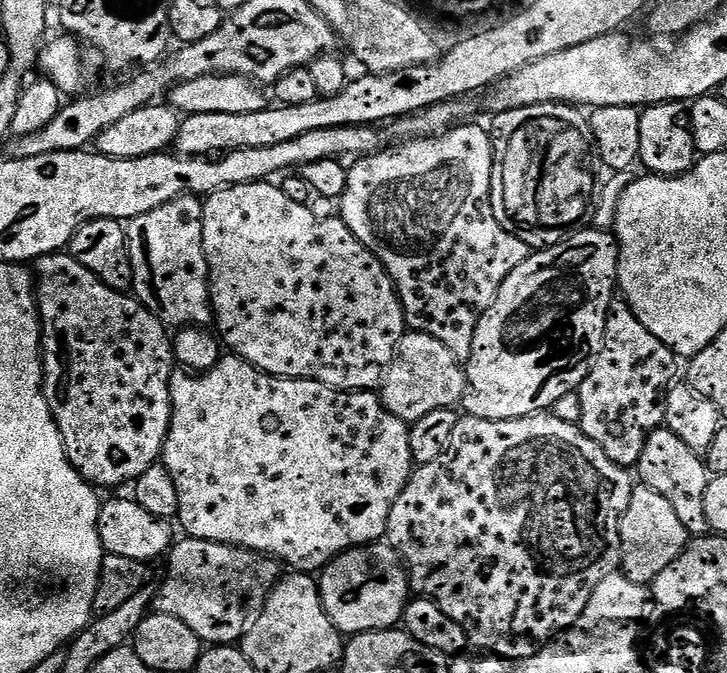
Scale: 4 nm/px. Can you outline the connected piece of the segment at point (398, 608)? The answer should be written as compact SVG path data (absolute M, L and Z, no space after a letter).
M387 542L366 544L349 548L328 561L318 576L320 597L324 609L334 626L345 637L357 636L359 632L383 632L385 628L396 628L404 619L404 609L410 603L410 576L395 548Z

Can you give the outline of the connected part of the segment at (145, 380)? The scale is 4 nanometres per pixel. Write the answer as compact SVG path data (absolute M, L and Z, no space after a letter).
M71 254L41 256L39 260L35 261L34 287L36 302L40 309L40 347L44 354L44 393L56 419L58 430L64 439L64 449L68 460L80 471L80 477L97 489L116 488L119 484L131 485L139 476L146 474L146 470L150 470L150 466L154 466L161 459L164 443L170 430L172 421L170 382L174 371L174 357L169 329L164 321L159 320L149 308L145 308L135 295L128 292L116 292L110 286L106 286L94 274L90 274L90 270L86 270L86 266L79 264Z

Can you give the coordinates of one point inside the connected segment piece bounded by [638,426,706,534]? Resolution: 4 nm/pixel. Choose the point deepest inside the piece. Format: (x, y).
(667, 465)

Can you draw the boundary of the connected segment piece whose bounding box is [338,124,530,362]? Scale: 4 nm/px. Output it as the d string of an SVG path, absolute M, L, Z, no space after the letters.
M466 124L453 127L451 130L433 135L431 138L420 138L415 142L408 142L405 148L400 148L397 152L384 152L377 150L369 155L359 157L355 161L356 165L348 168L348 181L346 190L338 198L340 204L339 219L344 221L344 225L363 242L364 247L369 248L384 264L388 277L392 279L396 286L396 291L400 293L400 305L404 308L404 319L407 327L413 332L425 332L438 342L442 342L448 349L462 362L467 362L474 346L474 330L482 318L482 314L492 305L502 282L510 278L510 274L530 254L529 246L522 242L514 234L510 234L494 218L492 209L492 137L487 127L479 128L476 124Z

